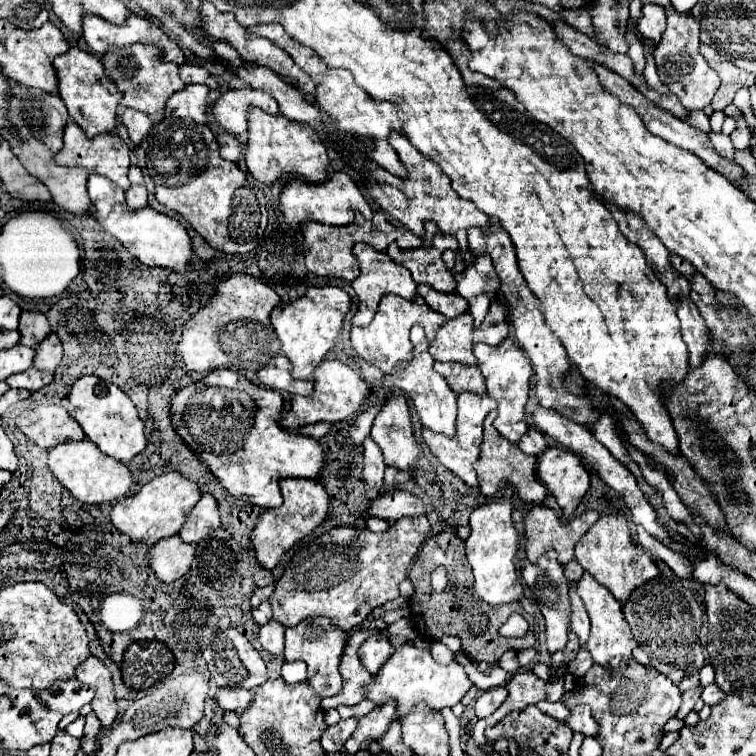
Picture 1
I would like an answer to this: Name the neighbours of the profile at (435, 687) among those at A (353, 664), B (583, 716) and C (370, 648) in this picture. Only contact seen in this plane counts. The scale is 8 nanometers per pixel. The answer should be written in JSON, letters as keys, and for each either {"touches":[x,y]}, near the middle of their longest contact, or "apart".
{"A":{"touches":[369,686]},"B":"apart","C":{"touches":[385,662]}}

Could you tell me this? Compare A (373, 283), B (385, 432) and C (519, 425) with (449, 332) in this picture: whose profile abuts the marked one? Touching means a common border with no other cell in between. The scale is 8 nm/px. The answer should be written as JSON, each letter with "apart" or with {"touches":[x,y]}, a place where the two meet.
{"A":"apart","B":"apart","C":{"touches":[474,355]}}

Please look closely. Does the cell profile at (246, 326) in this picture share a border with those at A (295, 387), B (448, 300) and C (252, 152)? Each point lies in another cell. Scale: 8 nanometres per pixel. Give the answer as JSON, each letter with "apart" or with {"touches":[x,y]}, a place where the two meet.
{"A":{"touches":[268,362]},"B":"apart","C":"apart"}

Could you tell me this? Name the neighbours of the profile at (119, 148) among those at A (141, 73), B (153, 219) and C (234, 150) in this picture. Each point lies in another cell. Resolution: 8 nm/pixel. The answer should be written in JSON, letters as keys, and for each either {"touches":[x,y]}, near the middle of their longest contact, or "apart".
{"A":"apart","B":{"touches":[109,179]},"C":"apart"}

